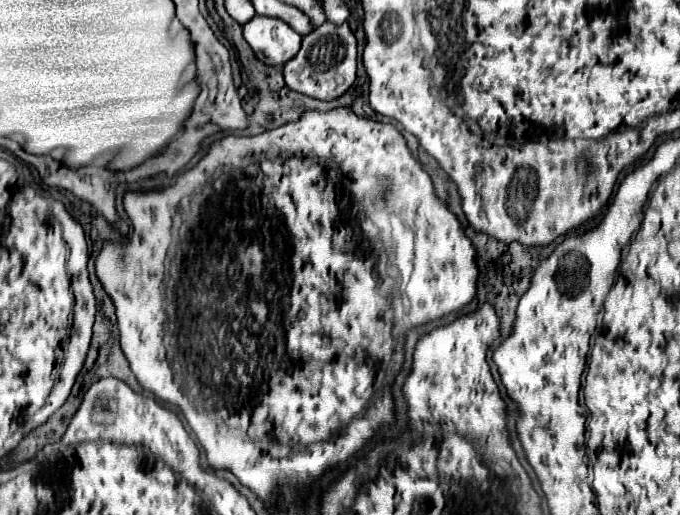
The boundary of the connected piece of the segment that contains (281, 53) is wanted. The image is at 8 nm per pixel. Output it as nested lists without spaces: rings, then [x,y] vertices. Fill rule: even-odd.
[[[253,16],[243,26],[243,36],[261,62],[281,66],[289,62],[301,46],[301,36],[285,22],[267,16]]]

